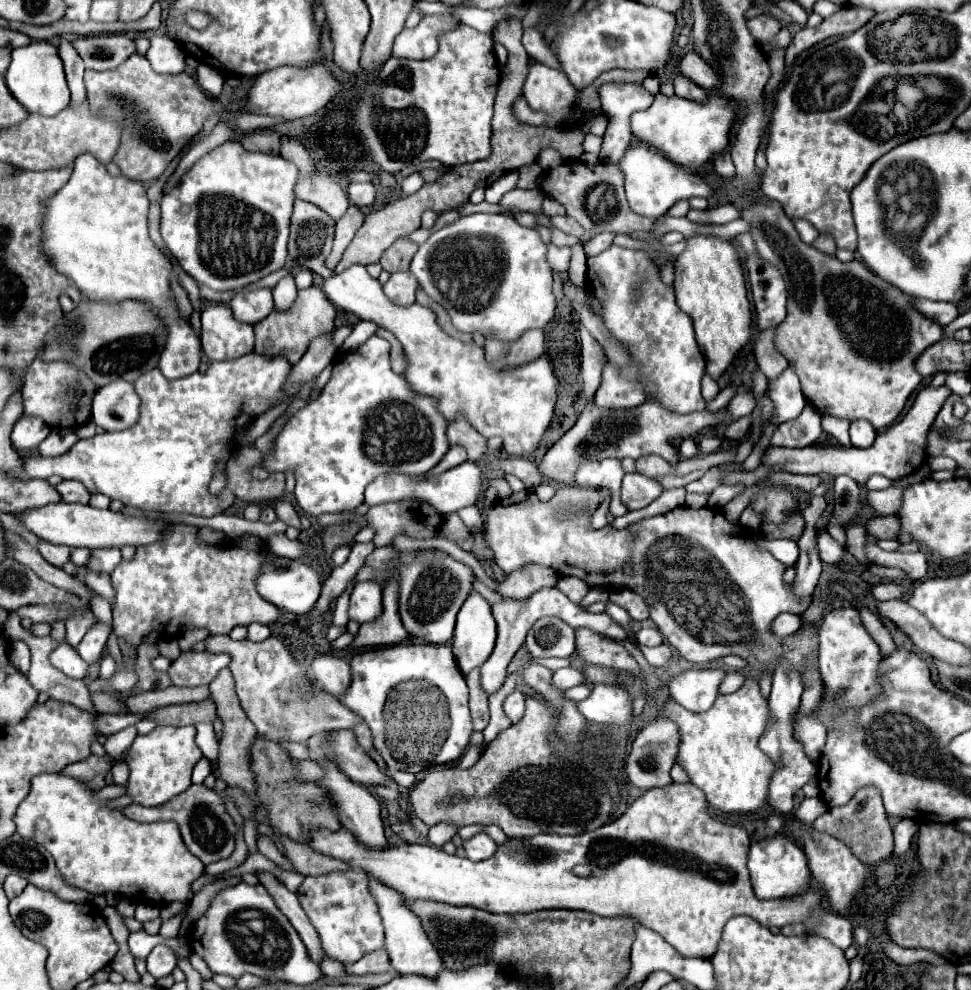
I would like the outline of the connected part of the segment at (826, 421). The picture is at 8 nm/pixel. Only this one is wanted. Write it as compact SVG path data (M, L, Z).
M822 415L821 425L823 431L835 437L839 444L846 448L852 446L849 438L850 421L830 415Z

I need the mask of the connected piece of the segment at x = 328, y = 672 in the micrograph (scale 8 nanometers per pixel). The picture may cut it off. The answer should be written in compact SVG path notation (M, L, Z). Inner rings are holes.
M322 654L312 660L312 674L326 694L338 698L344 694L350 682L350 666L338 656Z

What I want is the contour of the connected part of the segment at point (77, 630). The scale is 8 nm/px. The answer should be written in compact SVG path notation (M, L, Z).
M92 612L86 614L84 618L70 618L70 620L66 620L66 642L72 648L76 648L80 644L80 640L88 632L88 624L92 624L92 620L96 620L92 616Z

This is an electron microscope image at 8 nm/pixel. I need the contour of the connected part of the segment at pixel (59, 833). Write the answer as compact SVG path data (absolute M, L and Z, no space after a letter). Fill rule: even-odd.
M38 774L32 778L32 786L28 796L18 806L18 812L14 816L14 822L18 826L18 834L36 840L42 844L54 858L56 868L60 870L66 884L92 892L92 894L104 894L114 892L118 896L126 896L130 900L184 900L188 902L192 898L190 884L204 872L204 864L192 856L182 842L180 830L172 822L152 822L152 824L140 824L134 820L128 820L120 814L118 808L108 808L102 800L94 798L94 792L84 788L78 780L72 780L70 776L62 774Z

